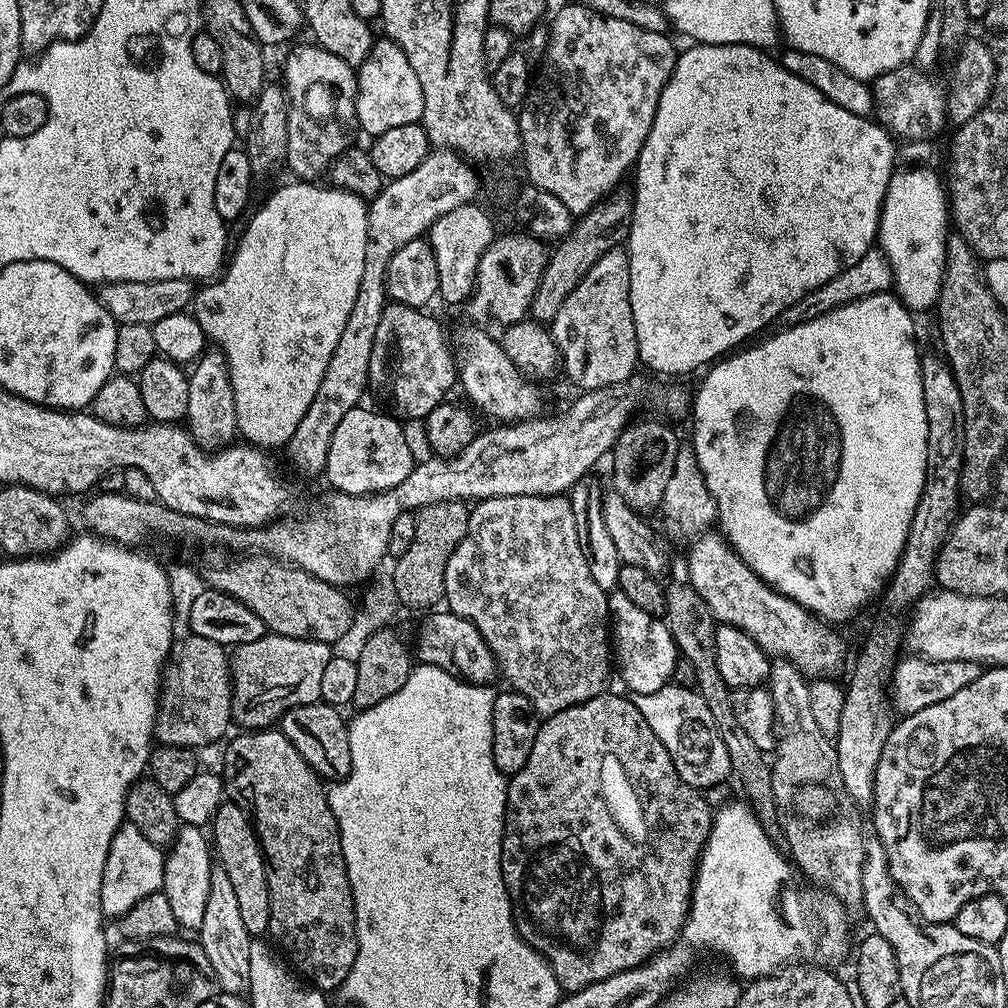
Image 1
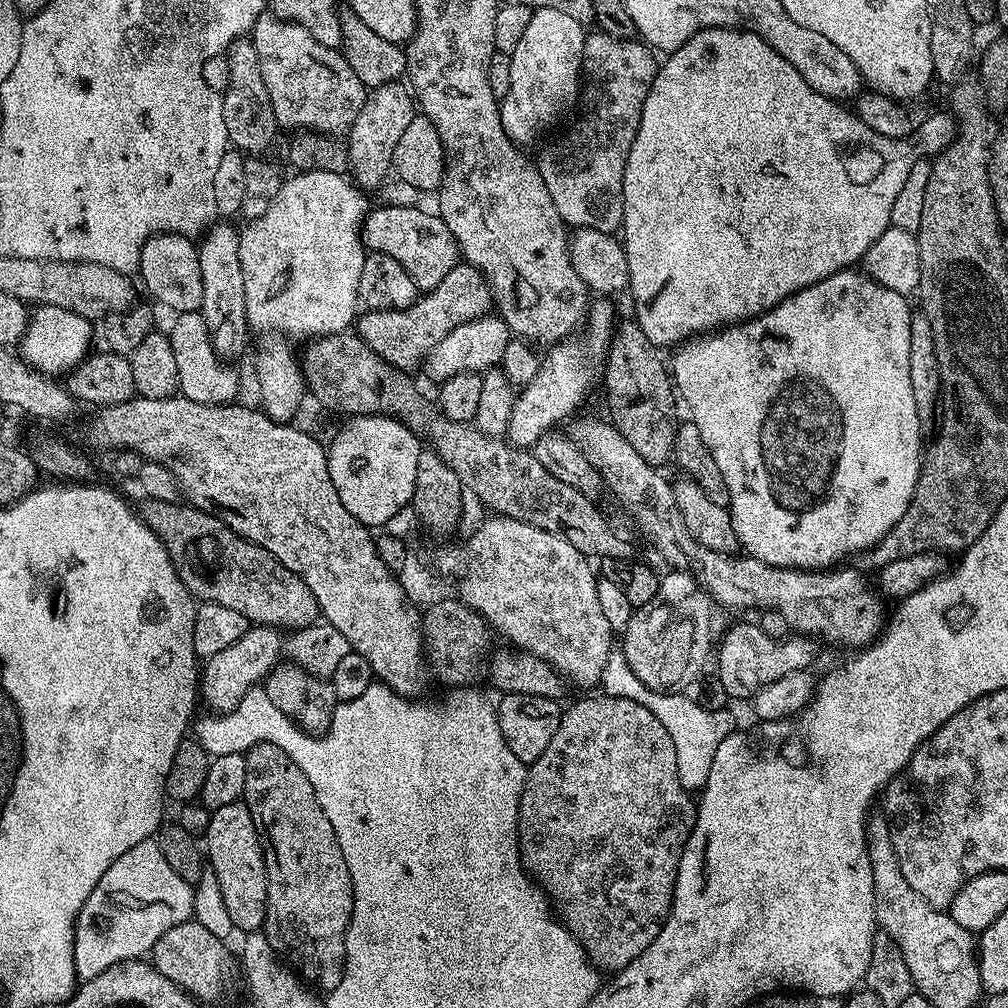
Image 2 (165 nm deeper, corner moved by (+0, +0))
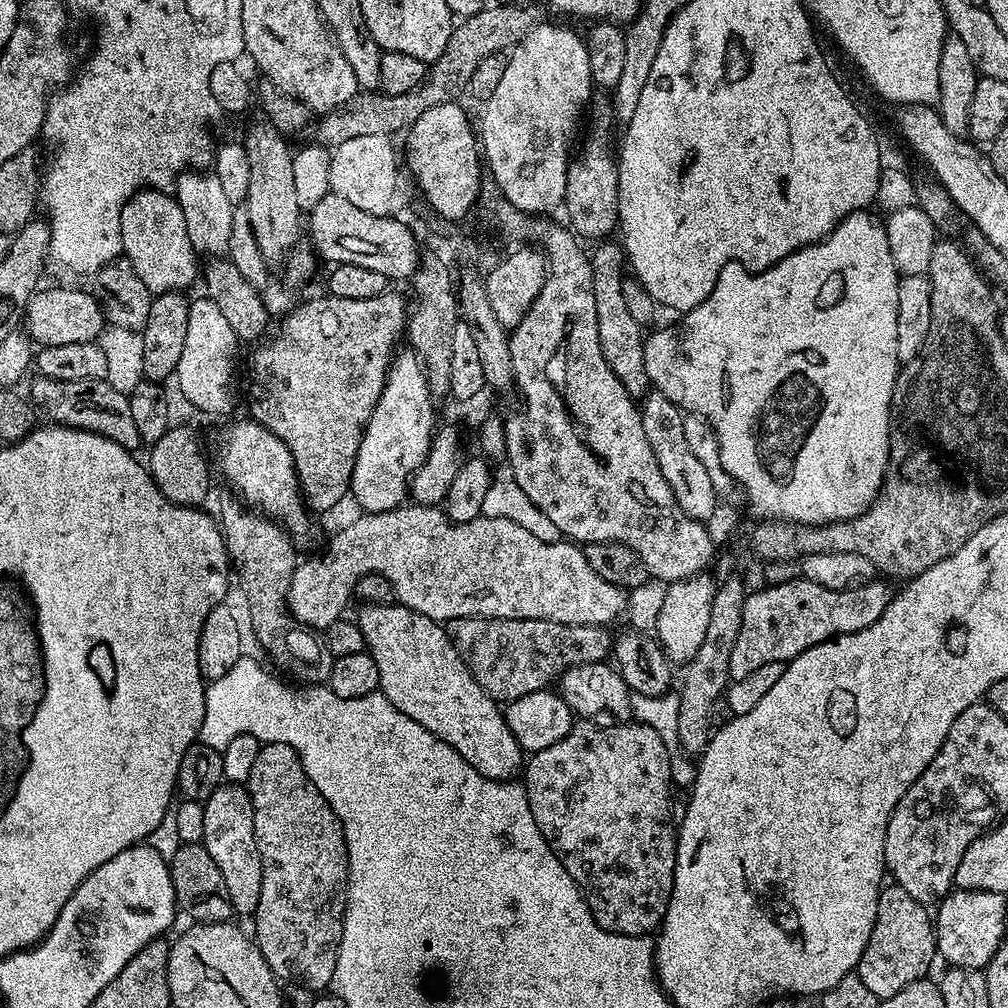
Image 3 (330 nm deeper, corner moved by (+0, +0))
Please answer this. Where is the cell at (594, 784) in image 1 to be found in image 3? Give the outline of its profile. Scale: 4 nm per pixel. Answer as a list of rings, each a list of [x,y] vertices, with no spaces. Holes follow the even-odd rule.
[[[592,718],[577,719],[573,723],[570,734],[566,734],[562,742],[554,742],[554,746],[546,746],[546,750],[531,753],[522,768],[522,783],[530,802],[530,814],[534,814],[534,822],[538,830],[544,835],[546,842],[552,847],[552,852],[570,874],[570,878],[574,878],[584,899],[588,901],[588,909],[594,914],[598,926],[602,926],[608,932],[617,932],[623,936],[646,936],[655,933],[663,924],[674,886],[678,824],[674,816],[672,820],[674,785],[670,770],[670,754],[658,730],[654,730],[649,724],[612,722],[609,728],[603,728],[598,723],[600,722]]]

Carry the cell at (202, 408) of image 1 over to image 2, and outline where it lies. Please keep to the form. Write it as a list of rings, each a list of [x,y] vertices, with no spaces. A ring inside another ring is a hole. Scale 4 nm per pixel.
[[[213,223],[212,227],[203,233],[199,241],[201,244],[200,284],[198,284],[198,290],[202,294],[200,316],[208,327],[209,340],[214,352],[225,361],[242,355],[244,347],[248,344],[248,336],[250,337],[248,315],[246,314],[246,286],[242,282],[240,232],[232,229],[228,224],[231,223]]]

